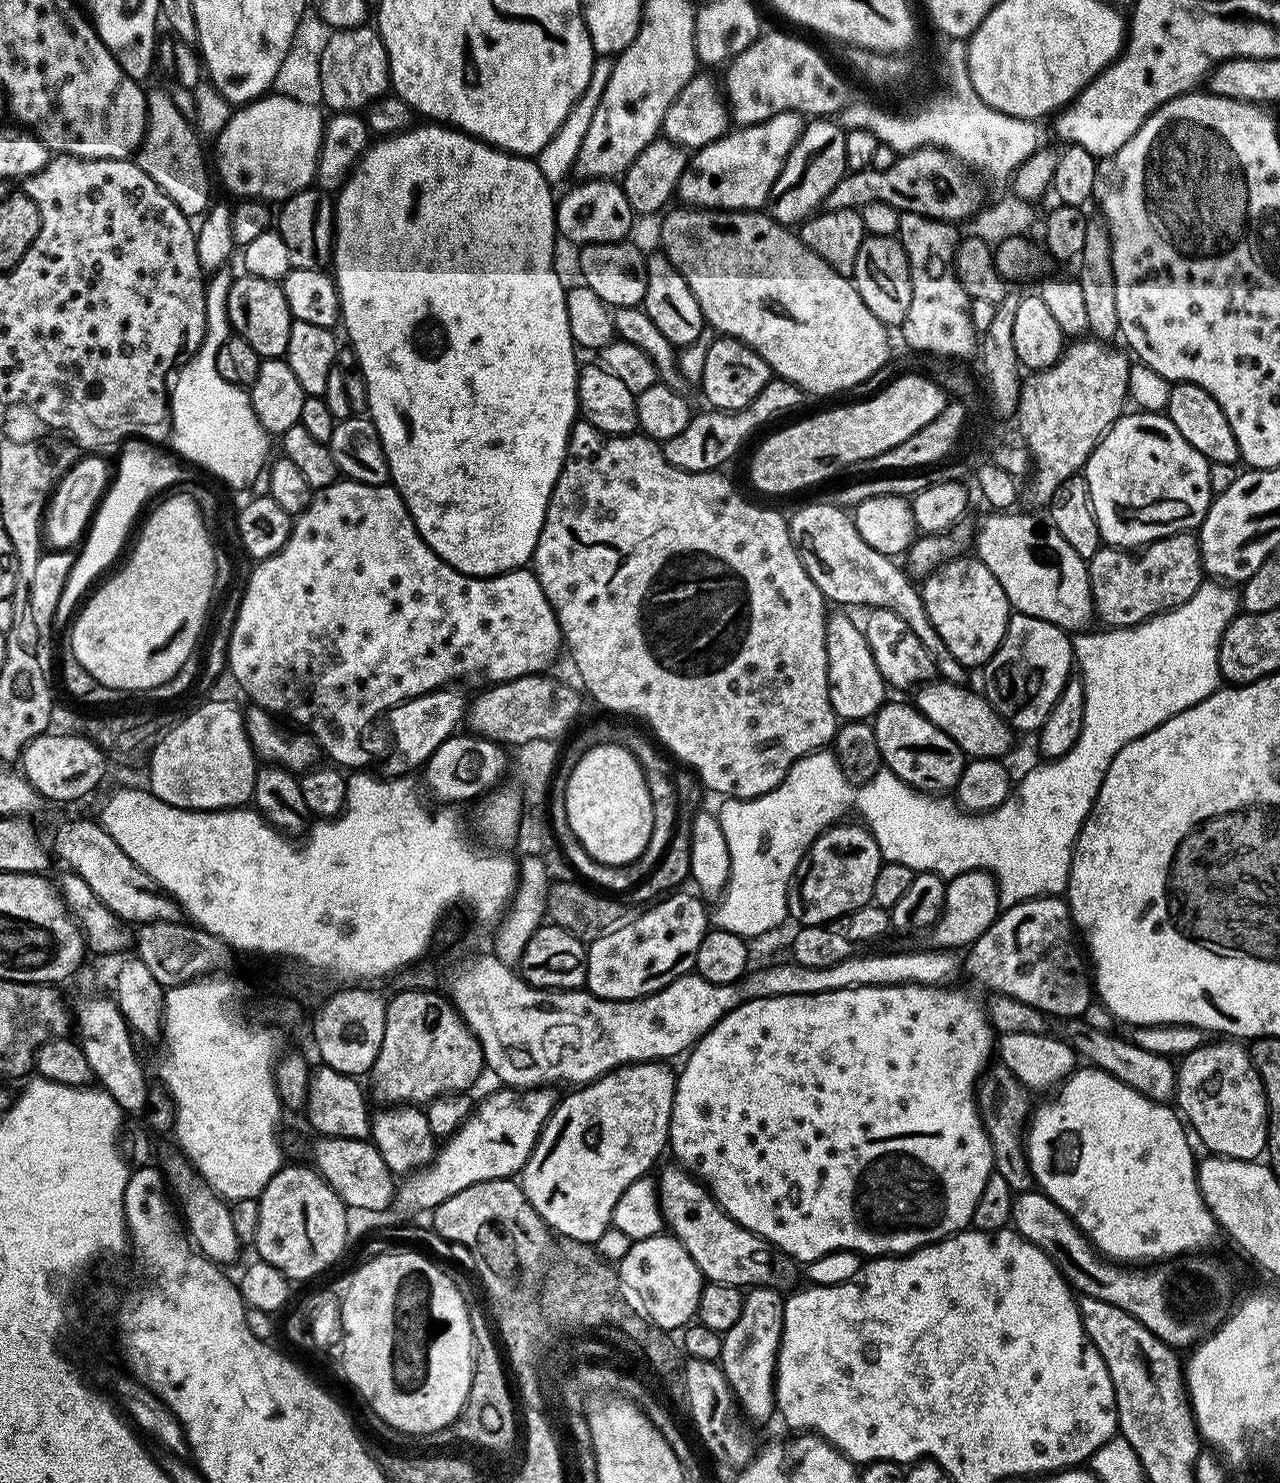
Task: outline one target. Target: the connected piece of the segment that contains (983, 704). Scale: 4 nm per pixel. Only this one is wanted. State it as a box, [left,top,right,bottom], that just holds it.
[915,679,1013,758]

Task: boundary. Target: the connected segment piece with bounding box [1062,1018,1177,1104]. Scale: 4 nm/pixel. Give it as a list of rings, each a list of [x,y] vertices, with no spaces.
[[[1068,1018],[1063,1021],[1064,1032],[1062,1039],[1075,1050],[1081,1061],[1087,1062],[1093,1068],[1108,1072],[1118,1082],[1126,1082],[1138,1094],[1156,1100],[1159,1104],[1168,1104],[1176,1098],[1176,1069],[1177,1065],[1169,1057],[1151,1050],[1144,1050],[1135,1045],[1130,1038],[1124,1040],[1116,1036],[1115,1031],[1094,1030],[1083,1018]]]

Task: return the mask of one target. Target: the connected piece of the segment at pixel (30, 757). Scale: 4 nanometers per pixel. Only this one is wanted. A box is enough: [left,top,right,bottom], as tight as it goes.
[18,734,106,801]

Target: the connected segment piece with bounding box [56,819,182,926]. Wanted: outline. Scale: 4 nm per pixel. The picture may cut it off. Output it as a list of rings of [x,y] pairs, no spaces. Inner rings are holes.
[[[68,820],[57,826],[56,852],[68,863],[65,865],[77,872],[90,886],[90,890],[94,890],[97,898],[122,921],[136,926],[155,920],[179,921],[182,916],[180,905],[171,896],[157,890],[150,877],[127,856],[122,846],[110,838],[104,825],[92,820]]]

